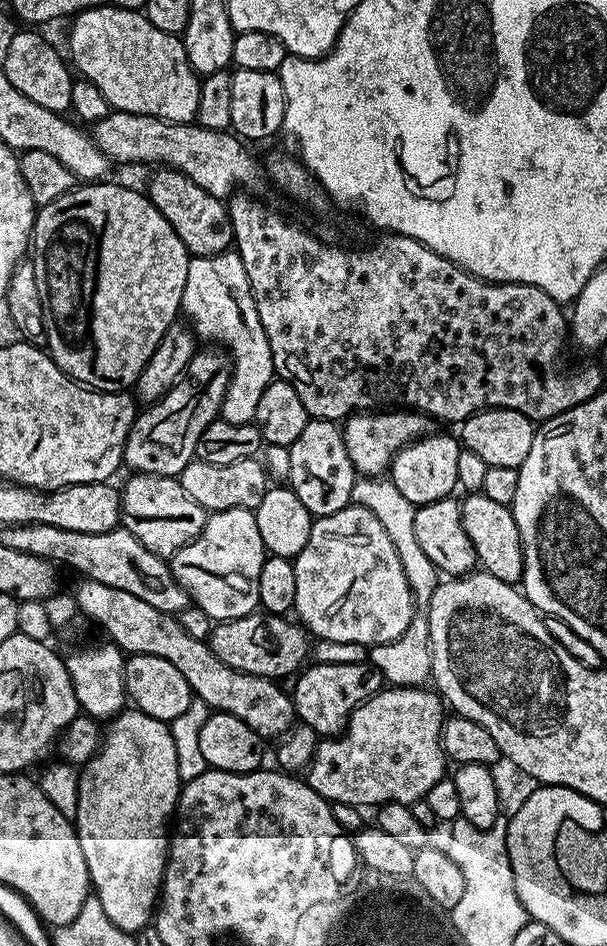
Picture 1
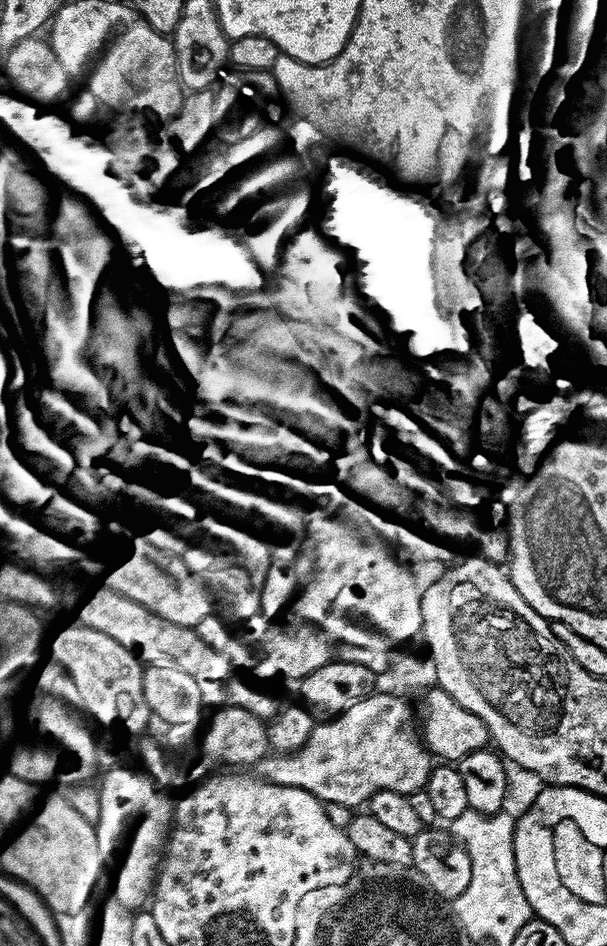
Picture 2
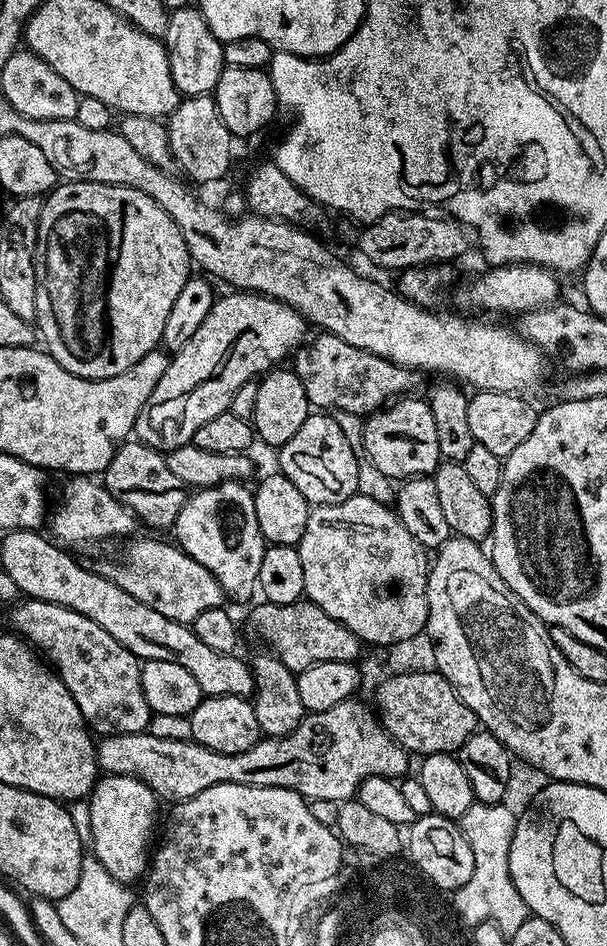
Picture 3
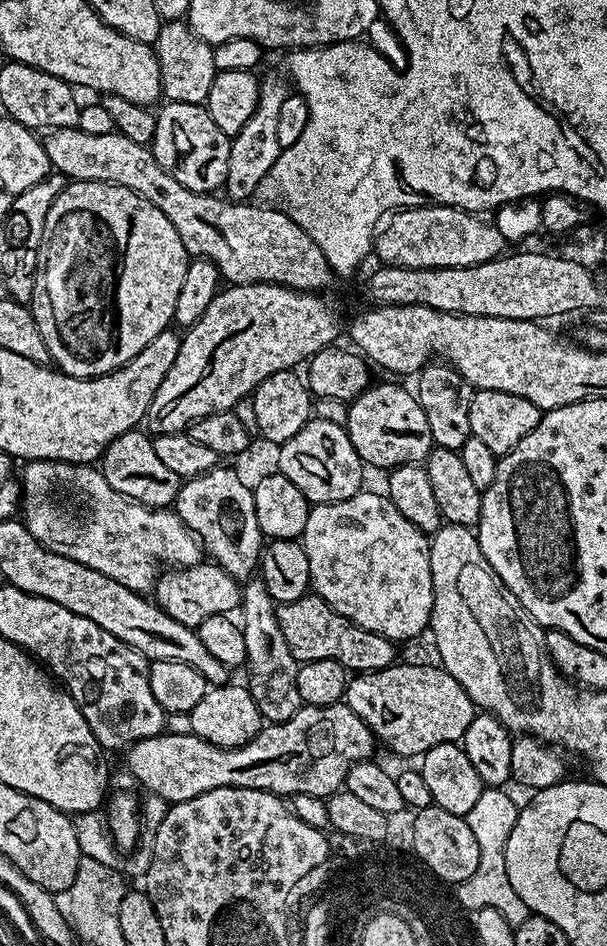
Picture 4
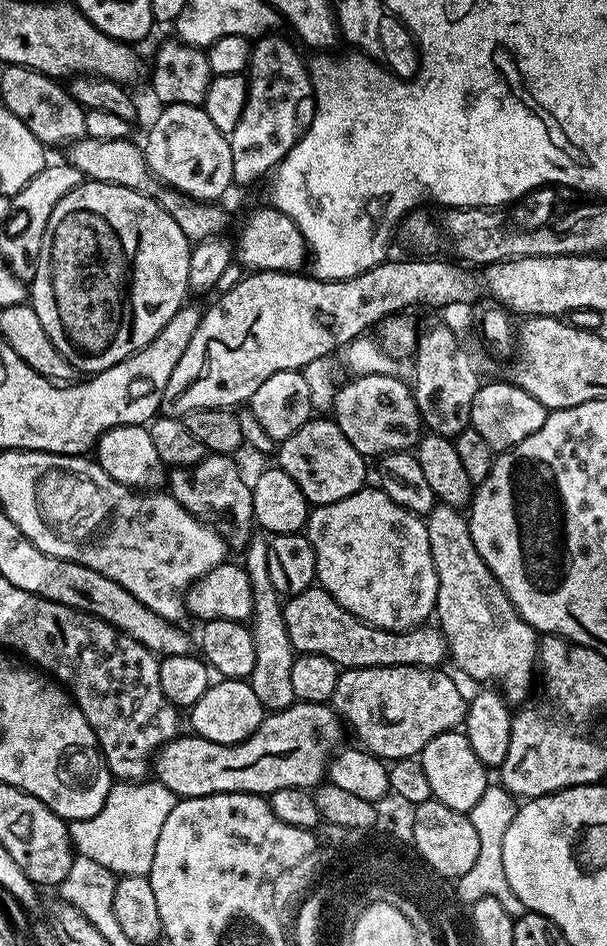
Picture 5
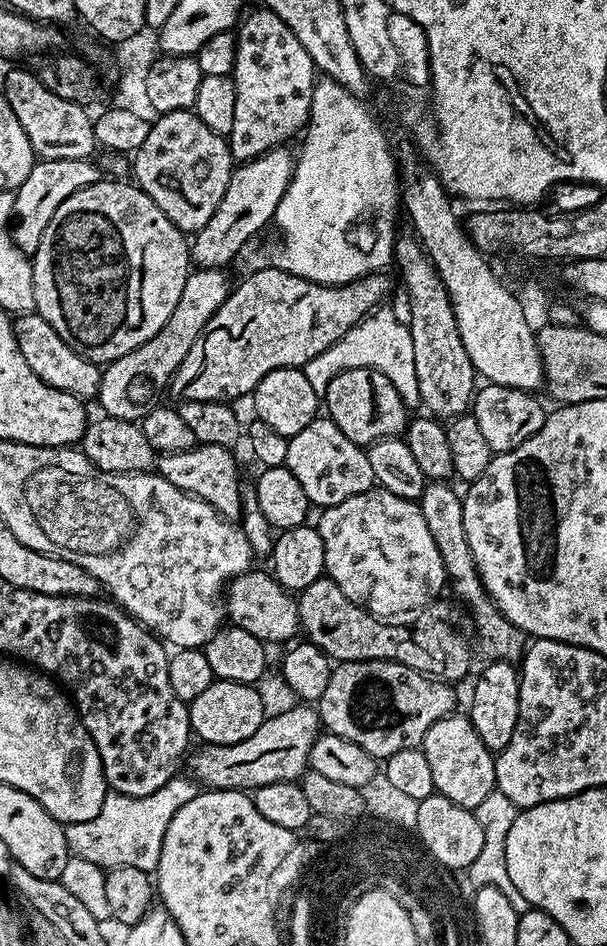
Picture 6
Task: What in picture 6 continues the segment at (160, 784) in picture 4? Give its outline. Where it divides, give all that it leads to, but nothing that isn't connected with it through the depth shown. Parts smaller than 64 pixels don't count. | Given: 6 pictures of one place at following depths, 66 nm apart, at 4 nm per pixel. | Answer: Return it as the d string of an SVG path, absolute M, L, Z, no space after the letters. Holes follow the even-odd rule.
M297 704L288 712L265 717L262 726L240 743L204 744L187 757L186 768L191 777L207 789L238 789L249 791L272 782L301 779L309 767L308 754L322 728L315 707Z

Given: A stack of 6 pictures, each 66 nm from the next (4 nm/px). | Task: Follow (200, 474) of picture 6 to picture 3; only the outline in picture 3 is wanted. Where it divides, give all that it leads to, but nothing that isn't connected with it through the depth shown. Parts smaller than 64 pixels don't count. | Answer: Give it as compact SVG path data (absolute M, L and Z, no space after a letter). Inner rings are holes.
M240 482L218 484L215 488L201 488L189 495L174 525L175 543L194 562L202 562L222 586L225 597L248 600L258 592L262 554L266 541L254 514L254 495Z

